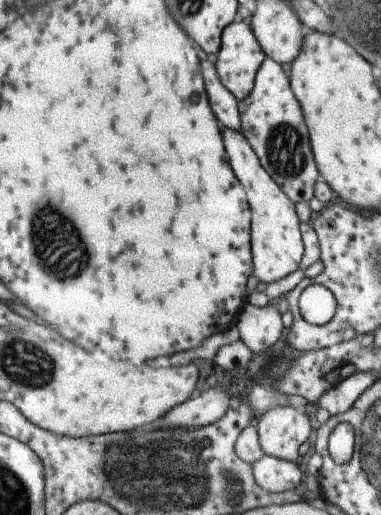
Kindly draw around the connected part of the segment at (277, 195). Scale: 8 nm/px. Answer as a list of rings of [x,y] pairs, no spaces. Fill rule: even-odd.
[[[226,129],[226,151],[234,165],[234,173],[238,173],[238,179],[246,185],[254,209],[254,275],[266,284],[280,281],[300,268],[305,256],[305,241],[296,205],[271,173],[262,167],[256,151],[241,130]]]

